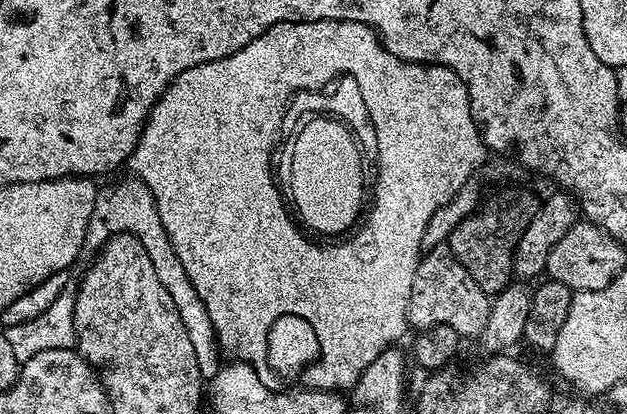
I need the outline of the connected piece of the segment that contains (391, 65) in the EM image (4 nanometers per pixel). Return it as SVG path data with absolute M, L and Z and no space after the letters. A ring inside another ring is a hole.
M283 21L277 25L271 25L265 33L258 35L258 39L246 43L242 51L234 51L234 55L226 55L222 59L198 63L179 73L168 84L168 90L158 98L156 106L148 112L144 130L140 133L132 156L126 162L127 168L132 168L136 172L133 174L152 192L152 198L156 200L158 215L164 213L164 209L176 209L176 213L164 213L164 218L160 220L161 229L166 225L180 225L180 217L212 217L212 221L220 221L220 213L212 213L212 209L281 209L285 206L284 198L281 197L274 180L274 150L280 128L284 126L285 121L292 121L293 118L299 116L301 109L306 111L310 107L322 107L331 113L341 112L340 89L353 89L360 96L360 105L368 112L368 121L372 124L371 132L374 134L376 146L374 170L376 185L366 187L372 197L372 204L365 216L364 224L348 240L321 244L319 240L302 232L300 226L292 220L291 213L284 216L284 233L172 233L172 236L166 239L210 315L210 323L216 332L217 345L227 356L229 353L228 357L233 362L247 362L255 367L263 366L267 359L267 333L280 316L301 316L310 323L311 327L314 327L314 334L317 335L320 344L318 360L302 373L302 379L305 381L303 384L312 391L351 390L362 373L366 371L366 367L369 367L374 359L382 354L382 351L395 346L400 341L398 339L403 335L404 329L409 328L408 300L414 282L415 269L422 256L426 223L430 223L432 216L470 180L475 174L472 172L480 164L481 166L485 164L484 139L476 118L472 116L472 102L468 99L468 88L464 86L459 75L454 70L446 68L445 65L404 61L400 57L395 57L389 49L384 48L384 42L380 40L376 30L362 24L361 21Z

